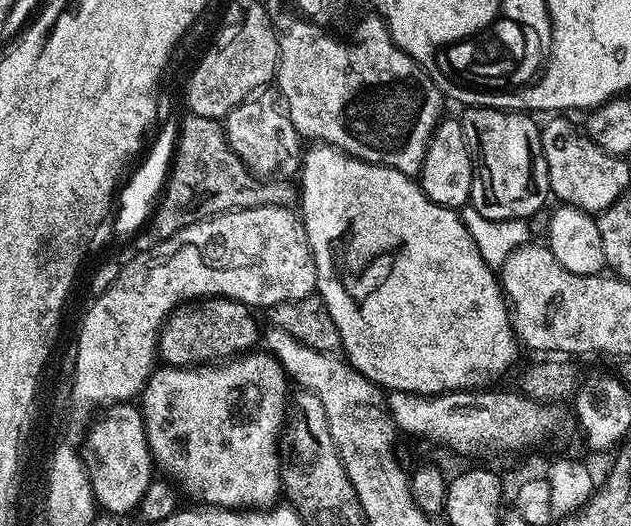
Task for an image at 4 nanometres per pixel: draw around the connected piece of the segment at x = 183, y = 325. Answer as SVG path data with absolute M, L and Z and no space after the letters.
M201 297L198 298L196 301L186 301L176 307L173 308L172 311L169 313L169 318L166 319L164 327L161 328L158 336L157 336L157 354L160 356L162 360L168 366L171 367L188 367L190 365L209 365L212 364L214 361L225 361L228 360L230 357L236 357L242 353L248 352L250 348L254 346L252 345L253 342L258 342L259 339L259 331L257 335L257 319L254 312L251 308L248 307L245 303L240 303L239 301L235 301L234 299L222 299L220 297Z

